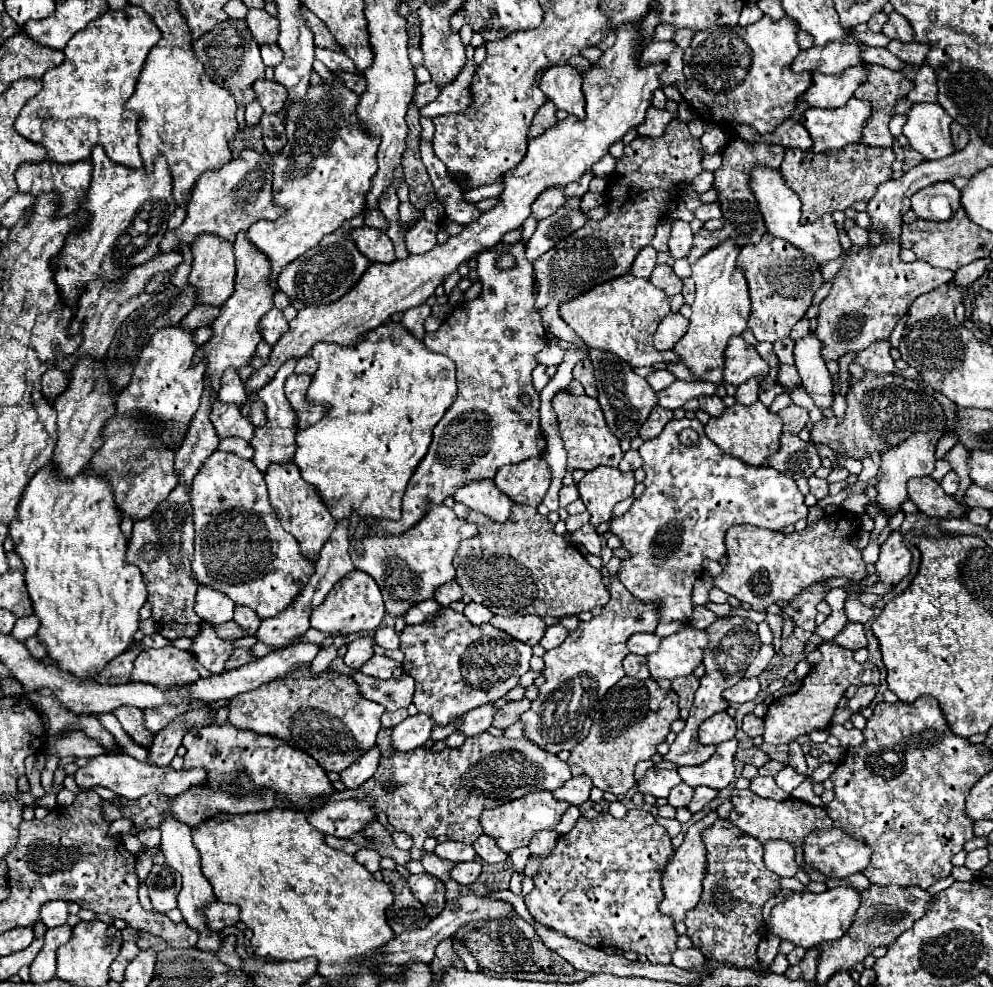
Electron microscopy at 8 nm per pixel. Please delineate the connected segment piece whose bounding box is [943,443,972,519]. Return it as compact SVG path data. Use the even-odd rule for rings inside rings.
M957 443L944 457L944 460L948 461L952 466L954 472L960 477L960 486L956 494L955 499L966 507L964 517L967 519L969 508L965 505L963 496L969 486L972 484L969 478L969 467L967 466L967 450L965 447Z

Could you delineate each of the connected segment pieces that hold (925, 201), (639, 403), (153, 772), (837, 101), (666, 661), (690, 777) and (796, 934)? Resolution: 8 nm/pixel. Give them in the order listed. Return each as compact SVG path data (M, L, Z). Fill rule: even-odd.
M937 182L917 192L911 198L911 208L919 218L945 222L959 208L959 190L951 182Z
M589 350L589 358L595 366L595 378L599 382L597 386L597 400L603 408L607 426L611 428L611 432L621 440L621 438L635 438L643 420L649 416L651 408L657 404L657 396L651 390L651 386L647 384L645 378L637 376L633 372L633 368L623 362L619 356L611 354L611 352L603 352L603 350Z
M103 754L103 756L91 758L87 766L83 766L75 772L73 778L81 790L93 790L95 786L103 786L127 800L137 800L139 796L145 796L149 792L165 792L167 796L177 796L177 794L189 790L191 786L205 782L205 770L201 770L201 768L173 770L169 766L159 768L159 766L143 764L127 754Z
M857 64L853 68L845 68L845 72L825 76L815 72L813 84L805 92L803 100L815 108L837 108L843 106L855 90L861 86L861 80L869 76L869 68L865 64Z
M687 626L685 630L667 636L659 650L647 656L651 678L675 678L691 674L703 658L707 646L707 634Z
M737 738L727 740L725 744L717 746L717 752L699 766L681 766L677 768L681 780L693 788L709 786L715 790L723 790L733 782L733 756L737 750Z
M837 886L837 888L825 890L821 894L795 892L771 910L769 928L773 934L777 934L783 940L791 940L793 944L803 946L803 948L813 948L821 942L841 938L847 932L847 928L851 926L853 916L859 908L859 902L861 902L861 896L851 886Z

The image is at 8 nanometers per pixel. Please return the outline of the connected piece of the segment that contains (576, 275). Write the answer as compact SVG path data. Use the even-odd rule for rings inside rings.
M677 118L669 122L663 136L637 136L627 144L623 158L617 160L617 172L609 180L609 214L603 220L589 220L583 228L533 262L535 308L543 310L551 300L561 304L579 298L591 288L627 274L639 250L651 244L655 226L663 218L667 204L677 196L677 184L701 174L701 158L701 142L693 138L687 124Z

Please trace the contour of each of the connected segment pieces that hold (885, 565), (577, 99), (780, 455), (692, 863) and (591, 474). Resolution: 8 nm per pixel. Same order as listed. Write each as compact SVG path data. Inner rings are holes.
M901 528L893 530L893 534L887 538L887 542L881 546L881 554L879 560L875 562L877 574L881 576L879 584L867 588L873 594L887 594L903 576L909 574L909 566L911 566L911 552L905 544L903 532Z
M551 66L541 76L543 94L555 102L559 110L565 110L577 118L585 118L585 98L581 92L583 74L573 66Z
M785 432L781 436L779 452L769 456L767 464L779 470L781 474L797 480L797 478L813 476L815 470L821 466L821 458L813 442L803 442L797 434Z
M709 812L703 820L695 822L693 826L689 826L689 830L685 832L683 844L673 852L671 860L667 862L667 868L663 870L663 892L665 892L665 898L659 904L659 910L665 916L671 916L675 922L681 922L685 918L685 912L695 908L697 902L699 902L701 880L703 880L703 874L705 874L705 852L707 852L705 846L703 846L703 840L701 840L701 830L711 826L713 820L717 820L717 814Z
M597 466L589 470L577 484L583 504L591 514L591 524L599 526L613 518L613 508L617 502L629 498L635 488L633 472L621 472L619 468Z

